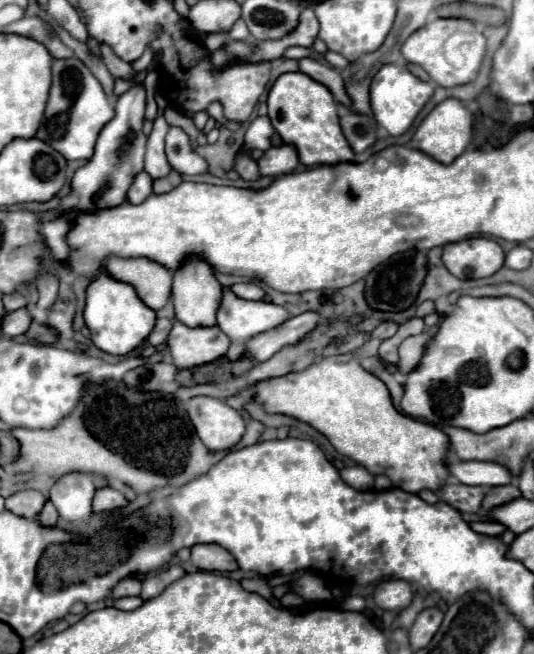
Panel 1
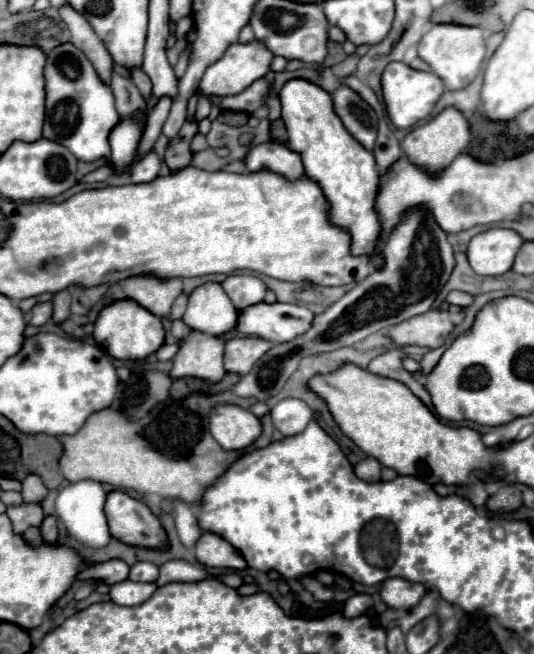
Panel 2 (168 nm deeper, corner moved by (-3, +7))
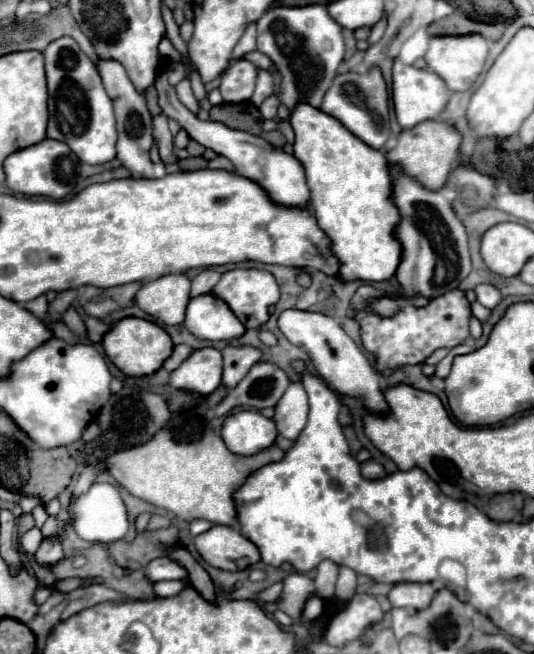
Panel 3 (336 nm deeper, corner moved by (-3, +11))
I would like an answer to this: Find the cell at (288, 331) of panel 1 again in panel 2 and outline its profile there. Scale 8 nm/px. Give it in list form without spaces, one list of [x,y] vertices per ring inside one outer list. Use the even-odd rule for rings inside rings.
[[[231,339],[225,343],[225,371],[235,373],[235,375],[247,375],[255,361],[267,353],[271,347],[269,341],[265,339]]]

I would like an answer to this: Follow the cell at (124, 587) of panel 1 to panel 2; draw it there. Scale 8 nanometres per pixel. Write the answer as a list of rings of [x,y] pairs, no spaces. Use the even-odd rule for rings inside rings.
[[[149,561],[135,563],[129,573],[129,579],[139,581],[139,583],[153,583],[153,581],[157,581],[157,577],[159,577],[159,567]]]

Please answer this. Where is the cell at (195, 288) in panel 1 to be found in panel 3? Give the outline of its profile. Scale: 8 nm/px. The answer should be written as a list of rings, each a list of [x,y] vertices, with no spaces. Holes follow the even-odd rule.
[[[203,293],[189,301],[185,327],[195,337],[207,341],[227,341],[245,331],[245,325],[235,317],[229,305],[213,293]]]

